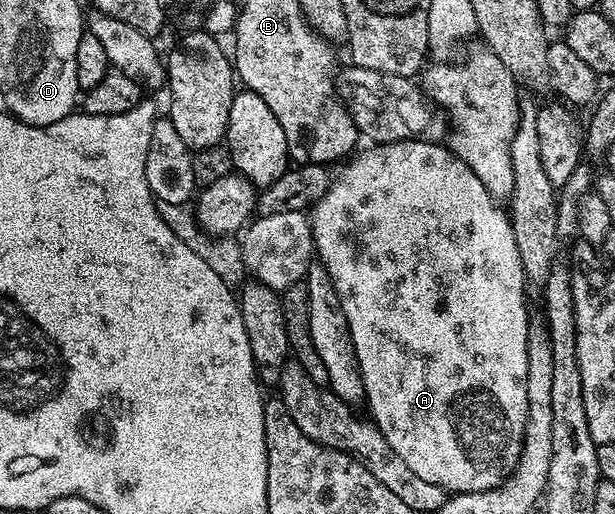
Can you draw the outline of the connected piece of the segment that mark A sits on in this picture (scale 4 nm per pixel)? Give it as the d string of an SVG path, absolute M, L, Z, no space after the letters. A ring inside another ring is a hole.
M403 140L369 144L366 147L365 154L369 158L350 157L340 167L341 175L338 178L336 175L330 181L329 191L312 207L311 225L316 257L320 265L327 268L349 321L351 340L365 385L364 401L369 402L371 421L381 429L395 454L403 459L416 476L427 480L427 484L439 484L439 488L450 495L479 492L499 486L517 466L523 448L528 412L527 344L531 315L529 306L525 303L527 279L523 272L523 260L519 260L519 244L515 244L510 215L506 207L504 210L501 207L504 205L491 196L483 180L479 180L479 176L469 165L453 155L448 145Z

